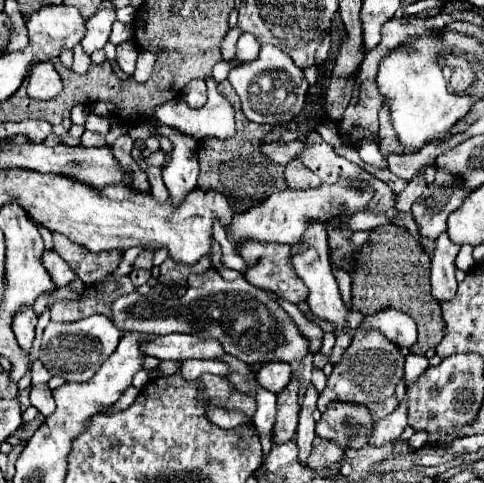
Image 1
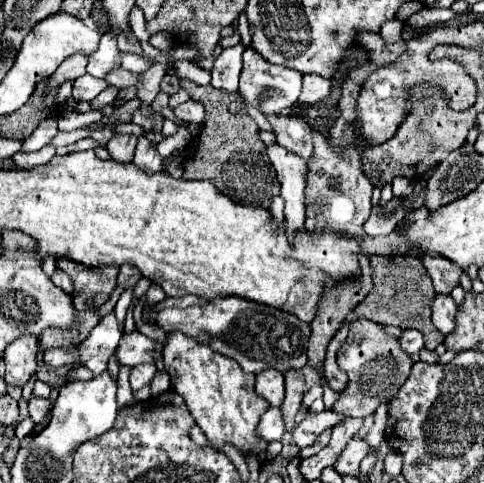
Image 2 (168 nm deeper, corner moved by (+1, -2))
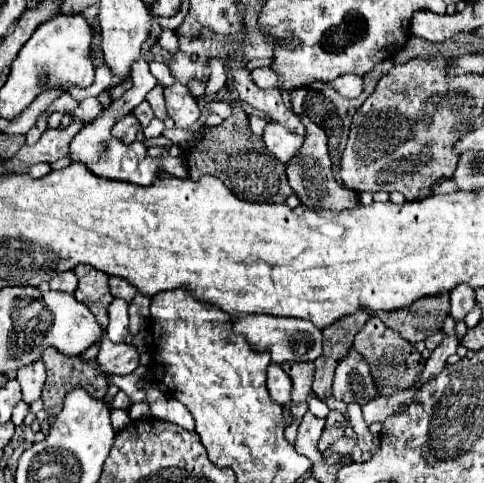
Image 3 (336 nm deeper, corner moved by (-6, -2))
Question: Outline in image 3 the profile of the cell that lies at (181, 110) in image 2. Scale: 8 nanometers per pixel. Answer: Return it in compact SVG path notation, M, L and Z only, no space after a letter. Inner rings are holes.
M179 82L165 86L163 96L165 96L167 114L169 114L169 118L173 118L177 128L191 128L199 120L201 110L187 86L183 86Z

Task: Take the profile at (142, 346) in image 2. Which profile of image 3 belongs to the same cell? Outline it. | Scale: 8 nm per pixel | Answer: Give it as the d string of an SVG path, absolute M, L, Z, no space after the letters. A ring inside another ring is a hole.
M107 338L99 348L99 354L95 358L99 372L103 376L127 376L139 366L139 352L131 344L111 344Z

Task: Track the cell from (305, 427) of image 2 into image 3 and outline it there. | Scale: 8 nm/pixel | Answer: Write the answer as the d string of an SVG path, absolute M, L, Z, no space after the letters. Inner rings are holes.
M307 412L299 424L297 430L297 440L295 440L295 448L299 454L307 456L313 464L317 462L317 440L323 432L325 420L315 418L311 412Z

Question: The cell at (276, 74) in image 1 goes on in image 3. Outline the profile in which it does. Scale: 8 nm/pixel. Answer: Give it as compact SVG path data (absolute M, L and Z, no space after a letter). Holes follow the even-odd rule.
M255 68L251 76L259 88L277 88L277 74L271 68Z

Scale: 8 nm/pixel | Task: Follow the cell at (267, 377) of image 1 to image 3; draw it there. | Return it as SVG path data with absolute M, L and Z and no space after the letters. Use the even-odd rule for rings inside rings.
M271 364L269 366L269 372L267 372L267 388L269 388L269 394L275 402L287 406L291 402L291 390L293 390L293 384L291 384L291 378L283 372L283 368L279 364Z

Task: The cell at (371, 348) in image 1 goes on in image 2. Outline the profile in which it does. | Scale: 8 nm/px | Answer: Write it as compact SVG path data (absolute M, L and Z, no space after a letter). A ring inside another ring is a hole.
M366 318L354 320L350 324L350 332L346 342L342 344L342 350L338 352L338 366L346 372L348 384L342 392L338 392L338 400L334 402L332 410L352 418L364 418L376 412L380 404L388 404L400 390L410 374L412 364L414 362L400 350L400 342L394 336L388 336L378 324Z

